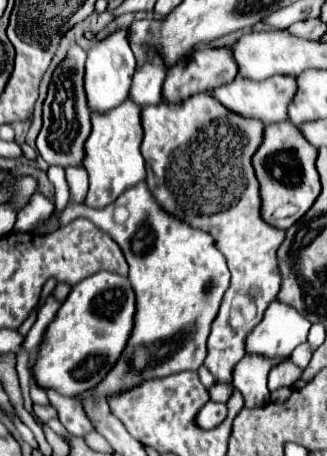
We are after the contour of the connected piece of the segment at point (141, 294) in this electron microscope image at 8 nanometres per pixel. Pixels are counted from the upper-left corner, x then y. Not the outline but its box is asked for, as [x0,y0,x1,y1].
[60,181,230,397]

